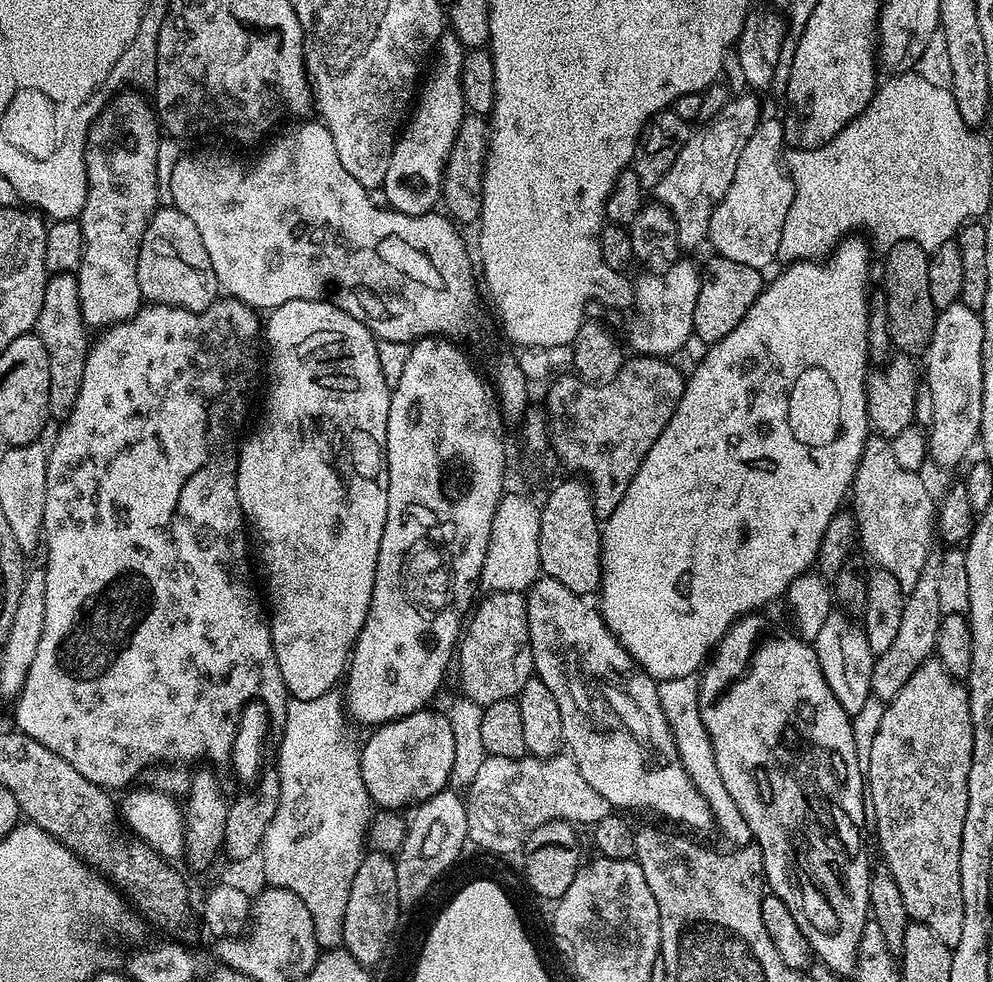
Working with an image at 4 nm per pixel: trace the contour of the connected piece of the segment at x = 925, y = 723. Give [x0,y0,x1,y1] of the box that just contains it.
[866,658,972,949]

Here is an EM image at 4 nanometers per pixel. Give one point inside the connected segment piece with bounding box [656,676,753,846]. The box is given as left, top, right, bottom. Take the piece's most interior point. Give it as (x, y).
(678, 697)

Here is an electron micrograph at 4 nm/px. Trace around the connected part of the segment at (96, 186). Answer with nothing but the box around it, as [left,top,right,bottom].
[74,90,162,330]

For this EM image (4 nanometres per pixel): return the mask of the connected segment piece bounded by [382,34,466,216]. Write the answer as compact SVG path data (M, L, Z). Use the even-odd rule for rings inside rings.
M445 34L441 36L434 52L437 55L436 65L428 81L419 85L414 107L392 148L390 166L382 185L387 207L407 216L421 216L437 207L446 179L444 167L449 167L452 147L456 145L456 138L466 120L464 88L460 83L466 49L458 37Z

